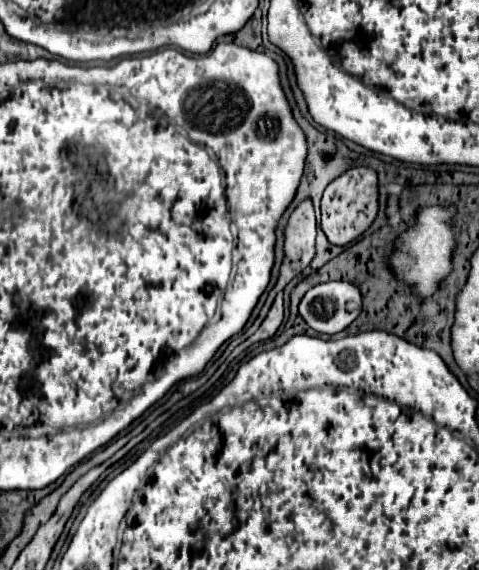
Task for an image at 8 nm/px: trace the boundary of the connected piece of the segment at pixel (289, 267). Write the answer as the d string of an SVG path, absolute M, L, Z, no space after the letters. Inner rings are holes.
M301 202L285 226L285 258L275 290L283 290L301 274L315 256L315 212L311 202Z

